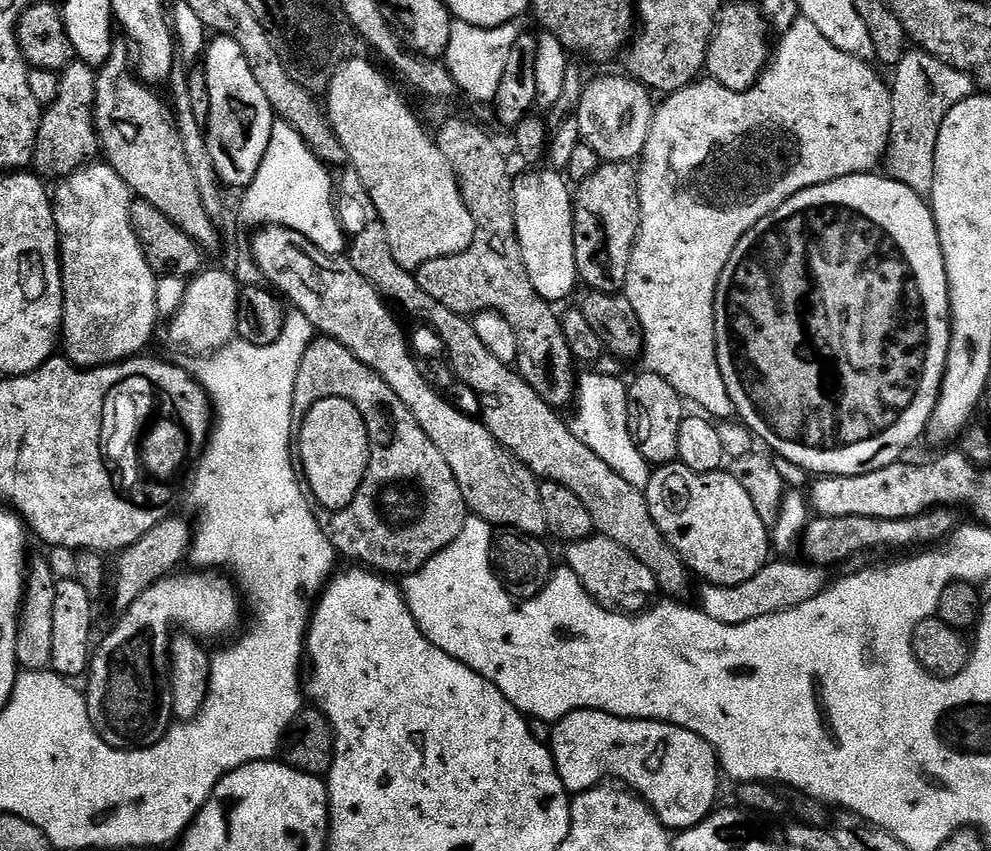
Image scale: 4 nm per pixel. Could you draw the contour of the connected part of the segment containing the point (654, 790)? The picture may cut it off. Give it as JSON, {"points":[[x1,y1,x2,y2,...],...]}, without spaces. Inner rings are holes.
{"points":[[589,708,563,716,555,721,553,728,556,729,550,739,552,761,570,794,588,792,608,781,619,782,651,804,657,818,669,830,687,830,701,824,717,807,716,791,722,781,722,769,716,751,690,730,666,724,662,720,624,720,609,712,595,712]]}

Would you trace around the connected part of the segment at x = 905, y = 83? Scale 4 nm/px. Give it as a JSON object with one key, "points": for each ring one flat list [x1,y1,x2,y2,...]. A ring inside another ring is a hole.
{"points":[[923,50,905,51,904,57,894,65,896,77,890,80,892,93,892,137,896,144,888,141,886,153,887,175,905,184,919,194,931,193,934,186,934,162,936,143,941,122,950,114,958,102,973,95,974,81,966,72,960,72,950,64,932,59]]}

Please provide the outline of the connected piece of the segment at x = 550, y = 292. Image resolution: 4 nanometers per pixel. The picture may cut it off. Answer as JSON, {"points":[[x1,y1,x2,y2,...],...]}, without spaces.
{"points":[[528,172,525,176,517,175,512,181,512,197,514,198,514,214,516,215,516,237,520,243,520,253,524,259,523,275,532,286,532,291,545,302,553,302,552,300,564,300,578,285,578,273,576,270,576,225,574,223,574,192,568,184,556,172]]}

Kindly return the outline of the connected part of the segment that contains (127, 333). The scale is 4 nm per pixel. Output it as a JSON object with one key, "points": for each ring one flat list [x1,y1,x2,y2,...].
{"points":[[89,162,59,181,52,213,60,241,61,276,64,288,62,348,77,367,104,367,135,357,148,344,156,328,156,283,158,277,144,257,144,248,132,229,134,195,108,162]]}

